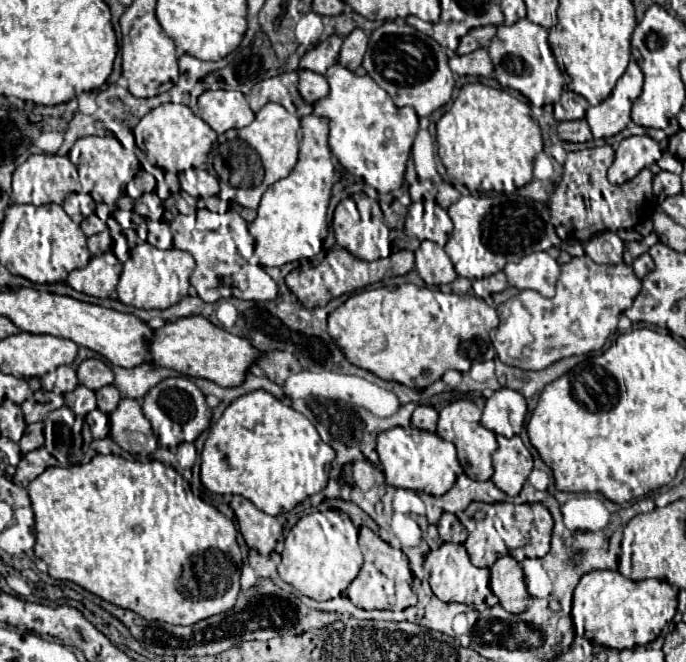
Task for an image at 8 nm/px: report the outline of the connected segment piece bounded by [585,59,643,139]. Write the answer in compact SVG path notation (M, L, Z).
M635 59L629 61L627 71L619 77L611 95L595 107L587 109L587 123L595 139L607 139L625 129L631 121L631 105L641 95L643 73Z

